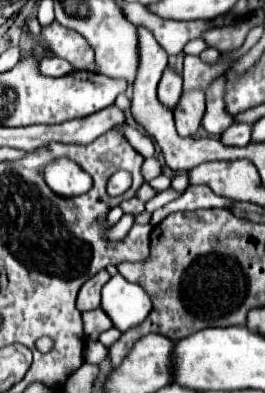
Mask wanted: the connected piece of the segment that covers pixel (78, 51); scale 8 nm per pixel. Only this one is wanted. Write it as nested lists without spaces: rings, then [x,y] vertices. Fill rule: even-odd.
[[[53,22],[53,24],[45,26],[43,34],[41,34],[41,40],[47,42],[59,58],[71,62],[71,66],[75,70],[83,70],[89,64],[93,64],[91,46],[87,46],[85,38],[81,34],[77,34],[75,30],[69,30],[69,28],[61,26],[59,22]]]

